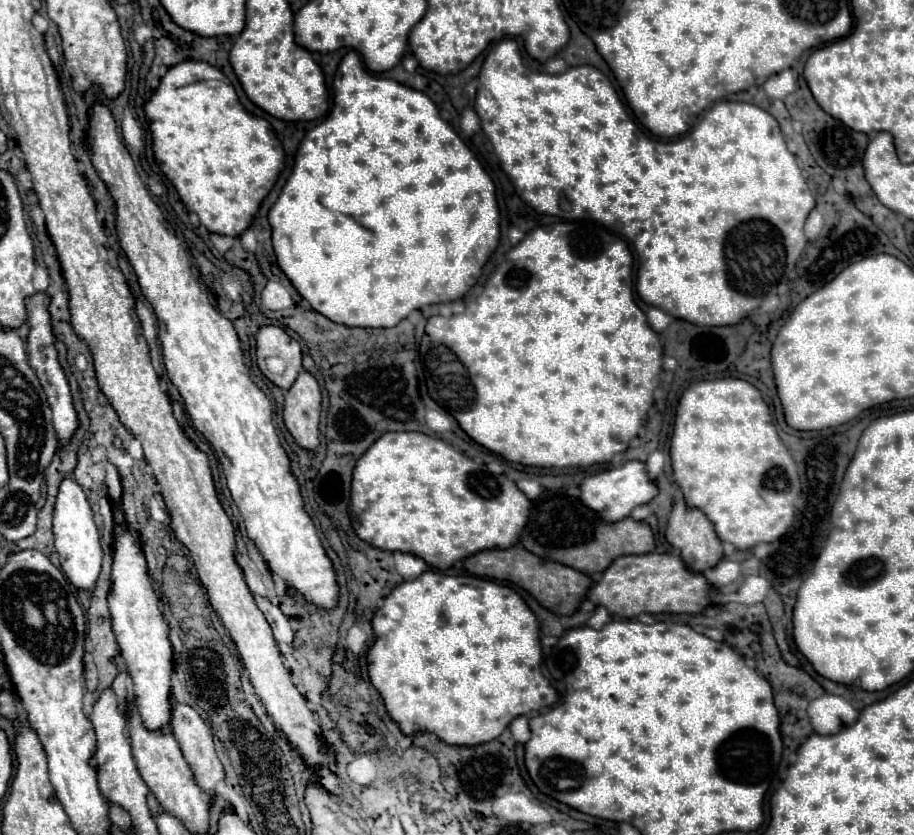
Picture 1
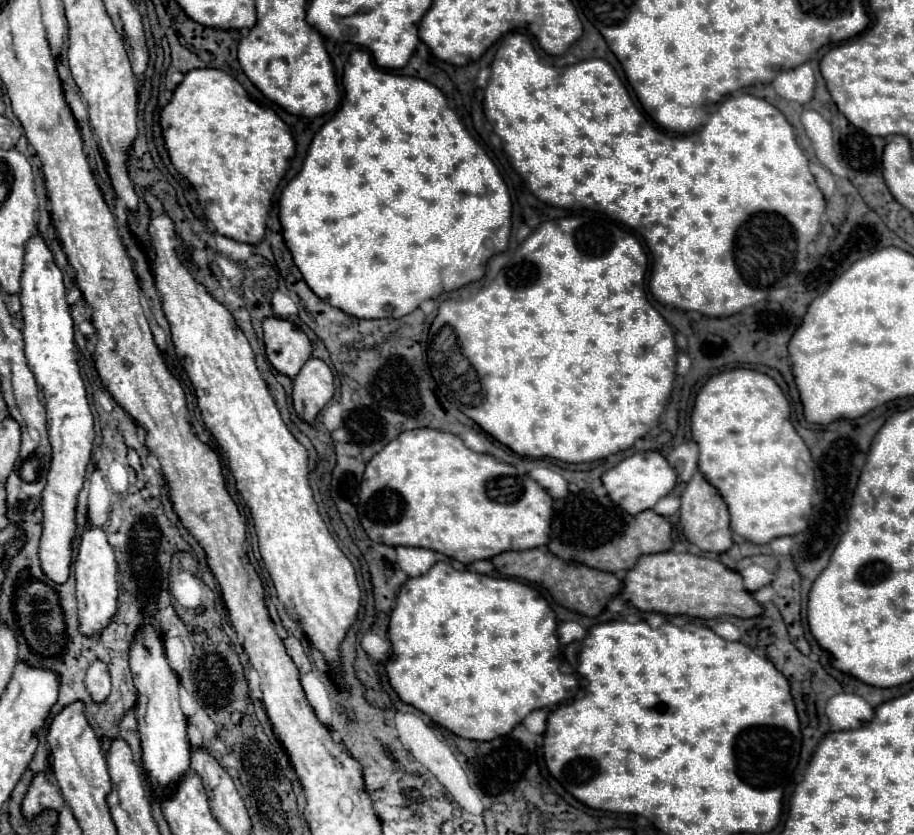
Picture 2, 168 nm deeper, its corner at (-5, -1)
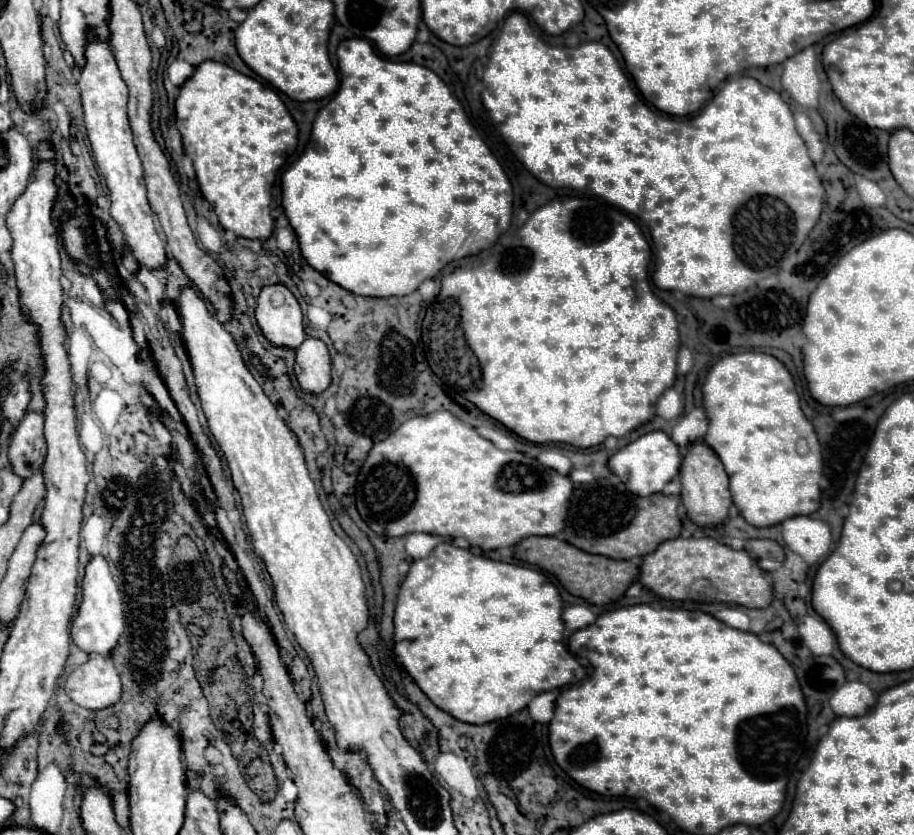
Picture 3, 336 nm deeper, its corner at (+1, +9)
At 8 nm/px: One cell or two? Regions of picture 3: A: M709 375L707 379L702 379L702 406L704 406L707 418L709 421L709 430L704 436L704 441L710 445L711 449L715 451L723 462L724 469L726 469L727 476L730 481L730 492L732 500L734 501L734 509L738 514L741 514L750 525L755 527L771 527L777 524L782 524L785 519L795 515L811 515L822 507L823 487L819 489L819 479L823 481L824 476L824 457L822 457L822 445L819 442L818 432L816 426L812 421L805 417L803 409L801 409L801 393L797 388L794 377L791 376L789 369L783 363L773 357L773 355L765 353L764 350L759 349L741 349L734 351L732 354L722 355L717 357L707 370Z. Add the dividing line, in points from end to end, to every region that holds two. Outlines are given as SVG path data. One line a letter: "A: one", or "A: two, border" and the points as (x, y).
A: one

